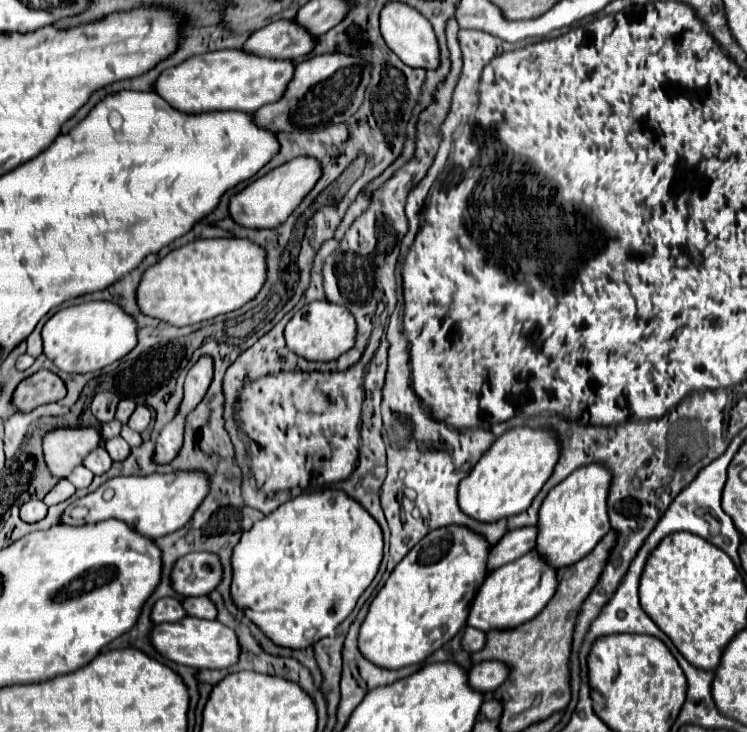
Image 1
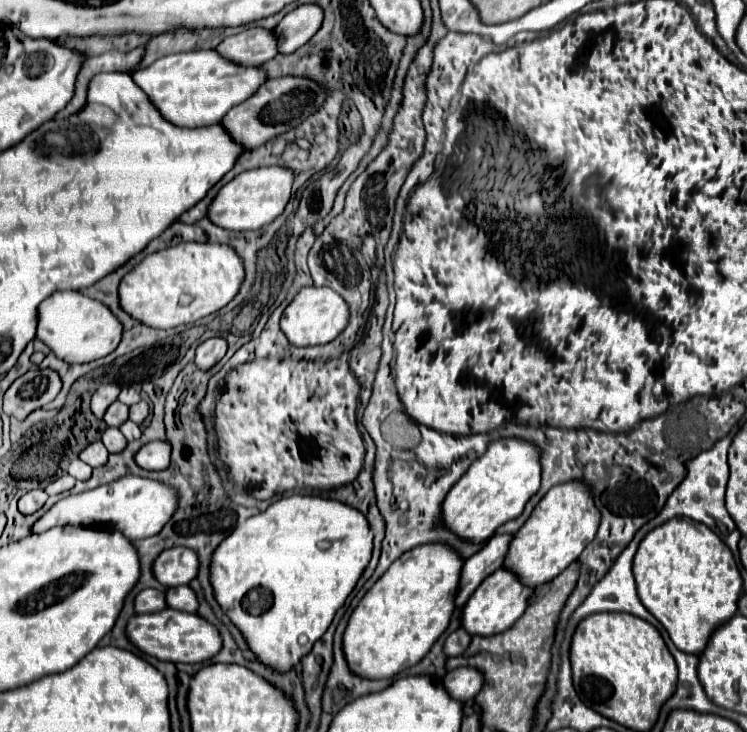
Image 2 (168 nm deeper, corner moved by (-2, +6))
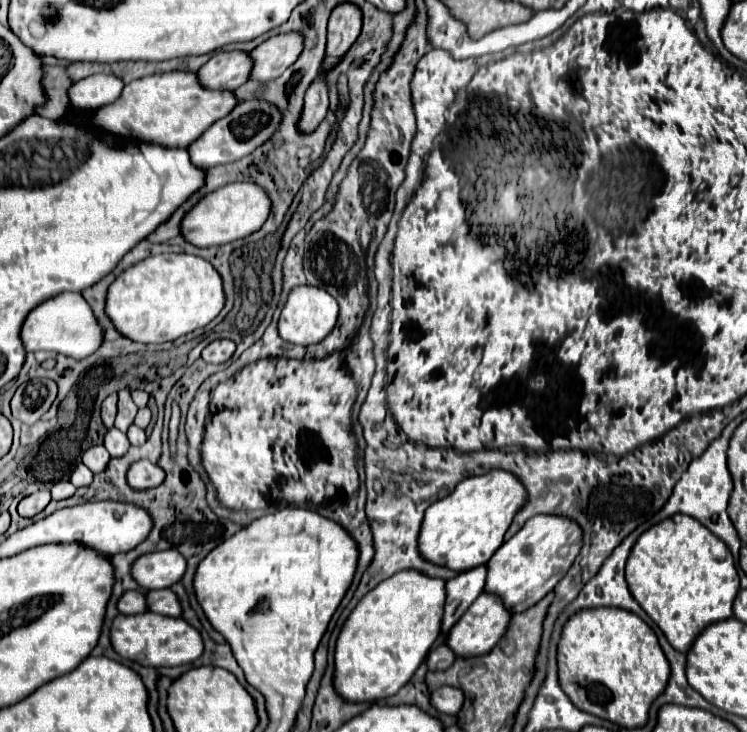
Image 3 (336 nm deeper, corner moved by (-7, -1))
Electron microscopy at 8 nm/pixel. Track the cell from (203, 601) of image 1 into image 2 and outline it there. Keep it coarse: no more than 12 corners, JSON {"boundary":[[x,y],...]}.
{"boundary":[[190,586],[168,588],[168,608],[198,610],[196,594]]}

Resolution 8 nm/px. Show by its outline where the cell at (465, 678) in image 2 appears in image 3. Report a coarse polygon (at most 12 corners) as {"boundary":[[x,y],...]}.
{"boundary":[[439,687],[431,703],[439,713],[457,715],[463,707],[463,691]]}

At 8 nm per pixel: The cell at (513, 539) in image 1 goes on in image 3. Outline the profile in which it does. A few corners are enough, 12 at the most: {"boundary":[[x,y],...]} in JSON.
{"boundary":[[487,565],[447,581],[443,633],[485,591]]}

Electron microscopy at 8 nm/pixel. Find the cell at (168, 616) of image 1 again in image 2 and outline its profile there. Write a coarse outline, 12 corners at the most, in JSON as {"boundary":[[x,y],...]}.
{"boundary":[[144,588],[134,598],[134,612],[166,608],[164,592]]}

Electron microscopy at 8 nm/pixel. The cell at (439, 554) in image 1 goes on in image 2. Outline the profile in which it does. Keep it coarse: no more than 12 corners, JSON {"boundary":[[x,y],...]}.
{"boundary":[[402,554],[350,614],[350,670],[418,664],[450,624],[464,560]]}

